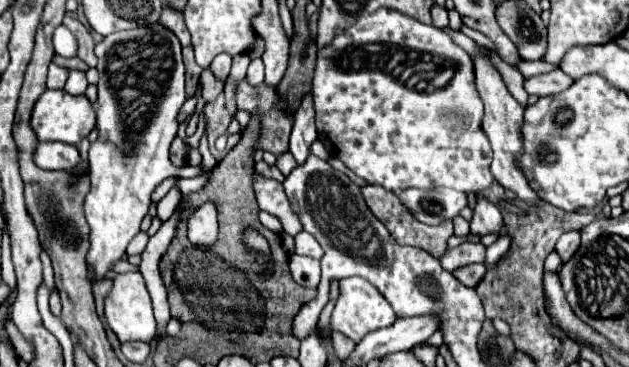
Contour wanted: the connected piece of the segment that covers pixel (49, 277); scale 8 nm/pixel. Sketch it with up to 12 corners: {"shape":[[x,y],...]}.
{"shape":[[42,252],[40,260],[44,266],[44,284],[54,288],[50,256]]}

